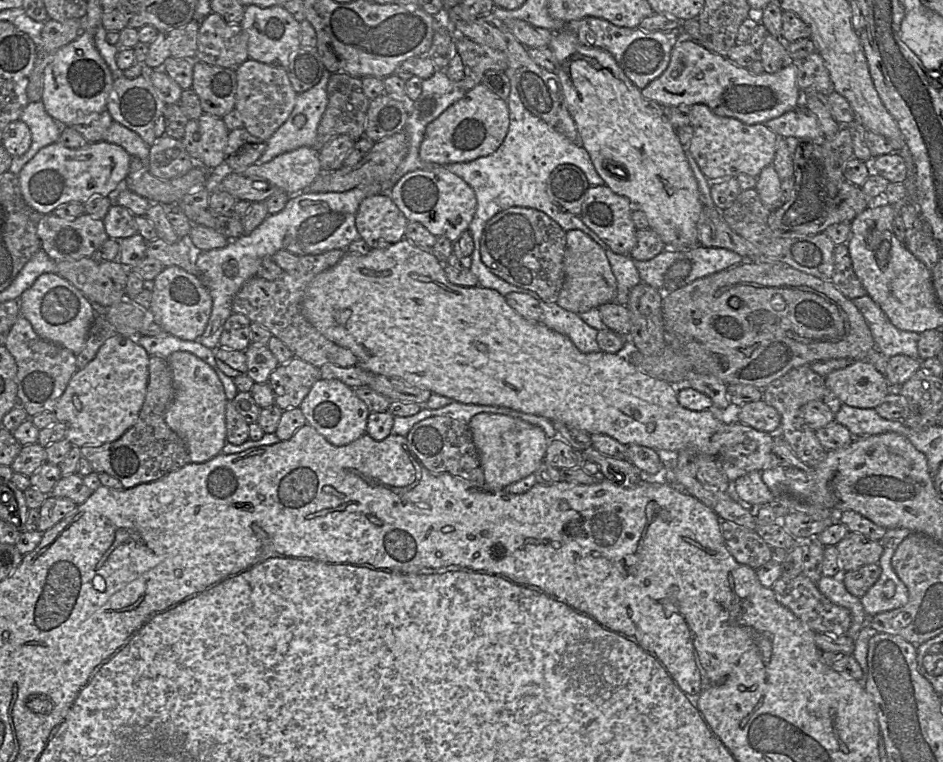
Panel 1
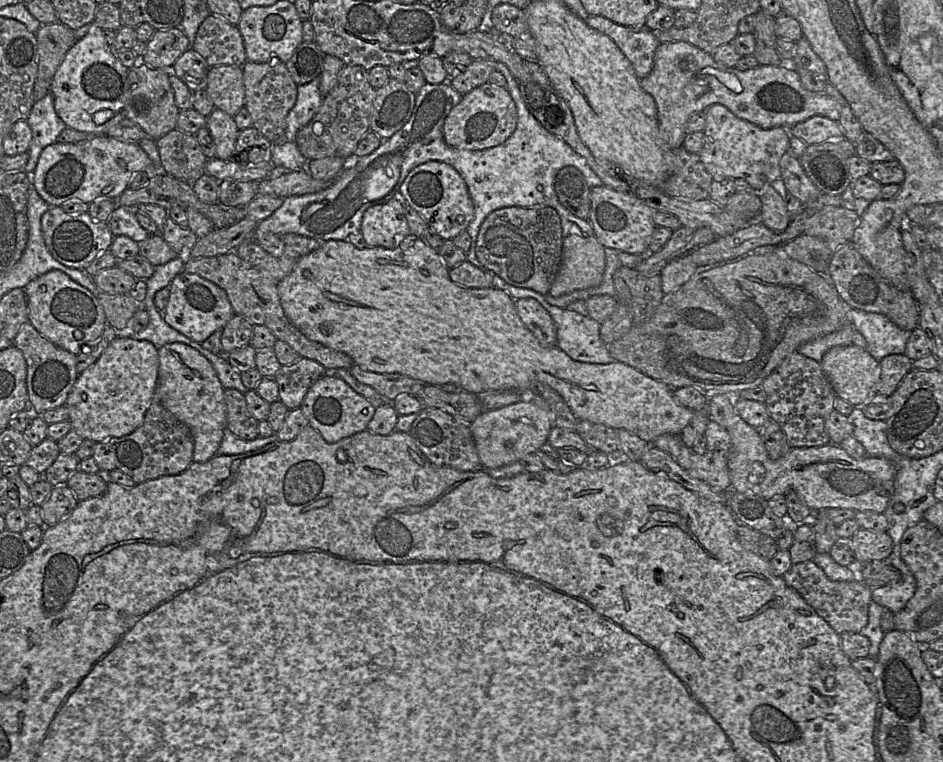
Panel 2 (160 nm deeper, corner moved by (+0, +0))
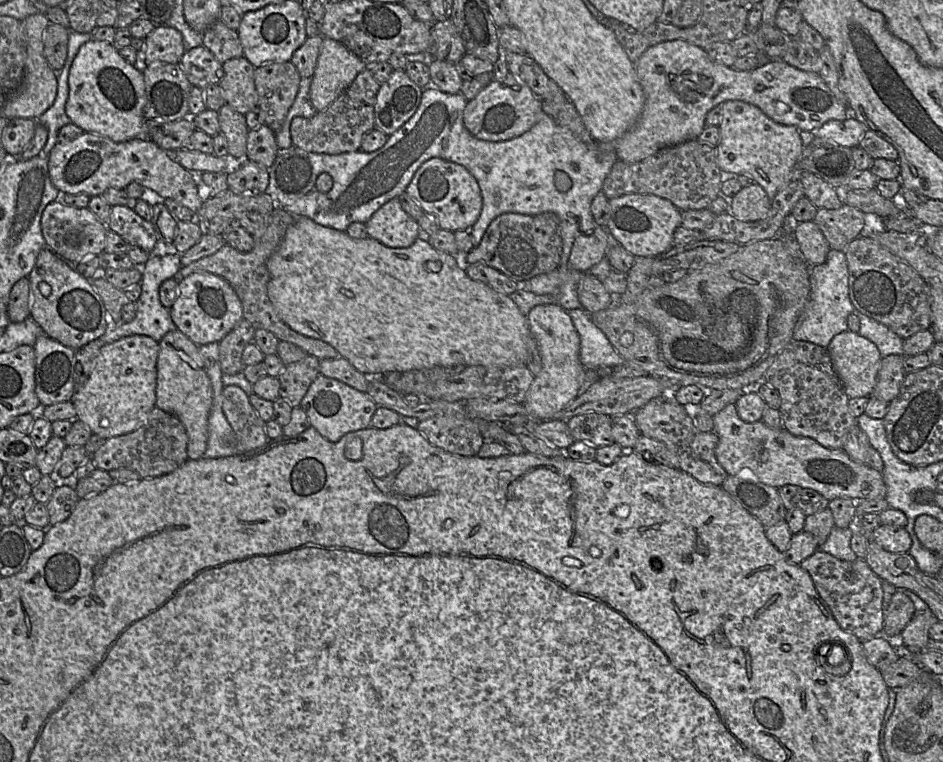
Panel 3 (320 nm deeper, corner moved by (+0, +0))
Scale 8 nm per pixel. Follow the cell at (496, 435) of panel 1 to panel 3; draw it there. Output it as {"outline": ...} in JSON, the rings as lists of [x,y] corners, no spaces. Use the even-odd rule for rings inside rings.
{"outline":[[[558,304],[537,305],[530,310],[526,318],[540,351],[542,369],[534,376],[522,405],[531,416],[531,420],[548,421],[586,390],[586,368],[579,359],[580,338],[566,309]]]}

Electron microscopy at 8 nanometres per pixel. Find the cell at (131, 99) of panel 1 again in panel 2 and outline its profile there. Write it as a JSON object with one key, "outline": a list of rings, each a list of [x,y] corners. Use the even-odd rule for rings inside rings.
{"outline":[[[142,60],[128,70],[128,102],[125,106],[125,119],[137,123],[153,140],[158,140],[176,129],[180,110],[175,104],[169,76],[170,74],[162,69],[149,67]]]}

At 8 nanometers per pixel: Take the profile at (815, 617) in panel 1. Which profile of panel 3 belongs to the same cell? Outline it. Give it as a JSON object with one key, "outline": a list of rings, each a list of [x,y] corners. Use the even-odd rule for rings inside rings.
{"outline":[[[820,549],[800,564],[806,570],[819,596],[826,603],[839,627],[865,641],[882,634],[884,612],[882,579],[864,559],[840,560]]]}

